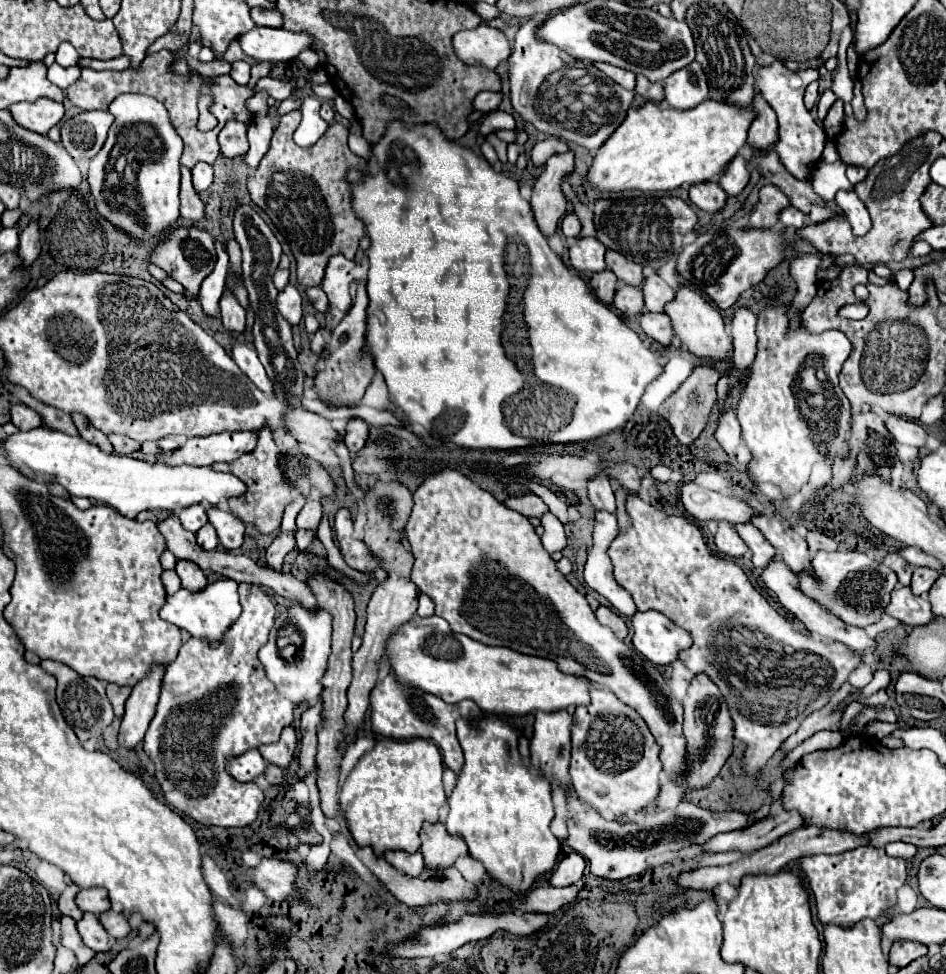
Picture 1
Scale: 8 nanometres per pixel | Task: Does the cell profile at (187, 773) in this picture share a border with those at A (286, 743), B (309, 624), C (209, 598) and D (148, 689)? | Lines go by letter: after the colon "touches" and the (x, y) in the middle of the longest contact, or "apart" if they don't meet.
A: touches (278, 740)
B: touches (263, 667)
C: touches (227, 627)
D: touches (156, 704)

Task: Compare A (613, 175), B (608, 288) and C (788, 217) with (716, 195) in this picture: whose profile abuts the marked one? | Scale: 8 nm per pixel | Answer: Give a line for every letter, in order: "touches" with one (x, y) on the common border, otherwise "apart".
A: touches (703, 181)
B: apart
C: apart

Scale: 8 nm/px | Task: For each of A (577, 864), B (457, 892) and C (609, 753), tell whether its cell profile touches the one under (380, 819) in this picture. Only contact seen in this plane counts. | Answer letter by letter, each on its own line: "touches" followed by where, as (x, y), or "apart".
A: apart
B: touches (385, 859)
C: apart

